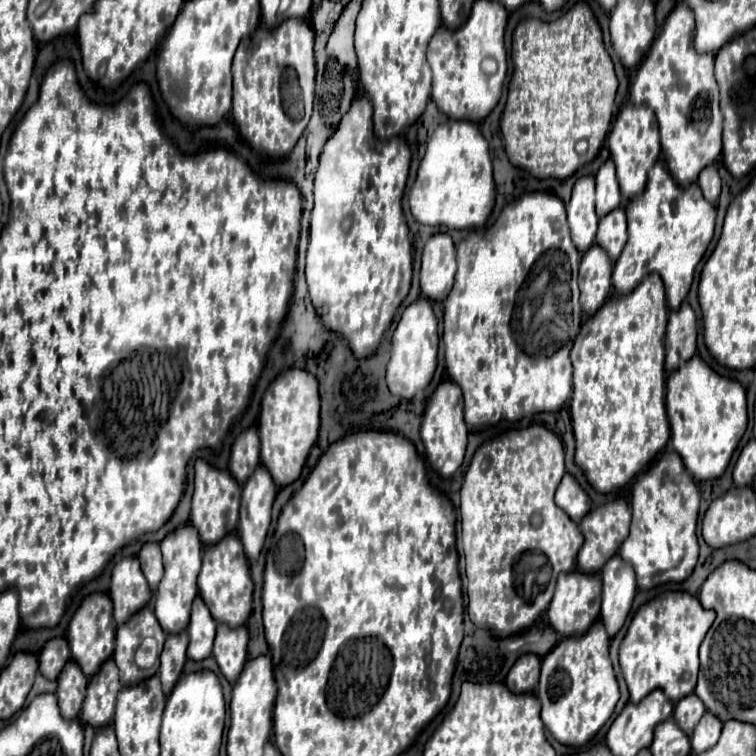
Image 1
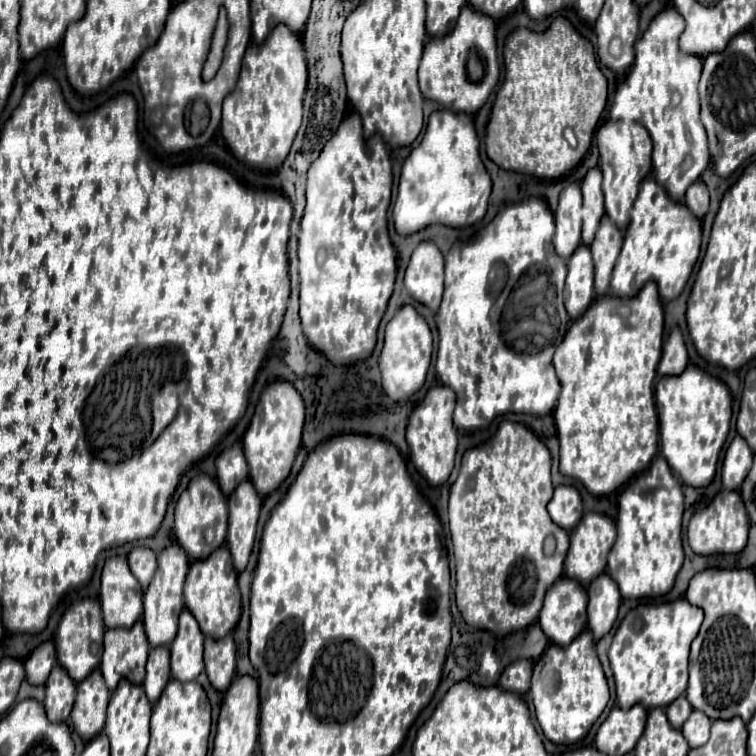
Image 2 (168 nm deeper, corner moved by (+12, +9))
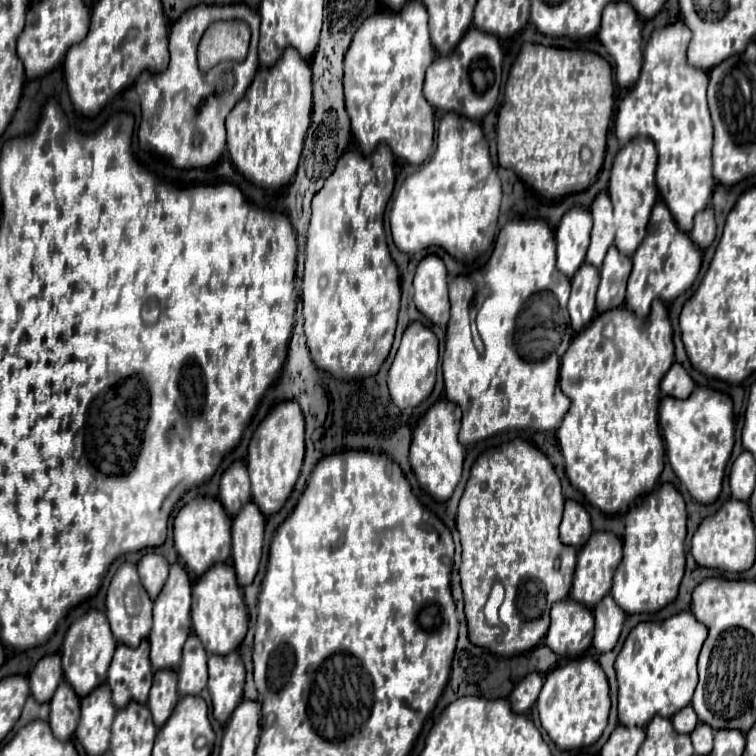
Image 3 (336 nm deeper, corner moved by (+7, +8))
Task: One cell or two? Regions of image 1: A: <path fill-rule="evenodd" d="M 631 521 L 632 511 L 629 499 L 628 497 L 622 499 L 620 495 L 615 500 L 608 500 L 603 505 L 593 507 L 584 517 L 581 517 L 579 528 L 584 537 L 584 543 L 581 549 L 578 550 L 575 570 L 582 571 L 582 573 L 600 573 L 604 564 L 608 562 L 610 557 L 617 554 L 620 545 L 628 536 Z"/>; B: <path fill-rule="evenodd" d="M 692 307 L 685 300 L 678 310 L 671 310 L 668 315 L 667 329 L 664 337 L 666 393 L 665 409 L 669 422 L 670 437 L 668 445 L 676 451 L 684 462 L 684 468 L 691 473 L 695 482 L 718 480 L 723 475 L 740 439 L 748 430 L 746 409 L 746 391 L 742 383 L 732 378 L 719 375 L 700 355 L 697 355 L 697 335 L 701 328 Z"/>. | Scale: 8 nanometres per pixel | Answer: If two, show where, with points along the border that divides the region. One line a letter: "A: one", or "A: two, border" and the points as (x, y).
A: one
B: two, border (695, 355), (680, 367), (667, 373)

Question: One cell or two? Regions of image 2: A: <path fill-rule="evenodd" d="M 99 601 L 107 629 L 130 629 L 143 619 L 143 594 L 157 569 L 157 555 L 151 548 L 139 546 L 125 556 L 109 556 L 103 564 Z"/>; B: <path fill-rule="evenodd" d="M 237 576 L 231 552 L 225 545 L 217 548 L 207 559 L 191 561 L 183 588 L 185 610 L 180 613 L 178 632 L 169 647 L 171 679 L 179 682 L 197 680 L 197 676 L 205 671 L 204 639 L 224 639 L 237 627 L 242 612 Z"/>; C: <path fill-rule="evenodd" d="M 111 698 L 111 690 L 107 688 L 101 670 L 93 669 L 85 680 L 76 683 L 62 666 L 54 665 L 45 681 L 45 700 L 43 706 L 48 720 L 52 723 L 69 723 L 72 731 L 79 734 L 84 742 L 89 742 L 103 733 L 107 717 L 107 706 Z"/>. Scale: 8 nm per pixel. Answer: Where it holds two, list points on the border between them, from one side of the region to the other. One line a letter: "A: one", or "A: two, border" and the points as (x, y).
A: two, border (127, 557), (129, 570), (144, 589)
B: two, border (185, 609), (194, 618), (201, 634), (205, 638)
C: two, border (77, 683), (76, 695), (68, 721)

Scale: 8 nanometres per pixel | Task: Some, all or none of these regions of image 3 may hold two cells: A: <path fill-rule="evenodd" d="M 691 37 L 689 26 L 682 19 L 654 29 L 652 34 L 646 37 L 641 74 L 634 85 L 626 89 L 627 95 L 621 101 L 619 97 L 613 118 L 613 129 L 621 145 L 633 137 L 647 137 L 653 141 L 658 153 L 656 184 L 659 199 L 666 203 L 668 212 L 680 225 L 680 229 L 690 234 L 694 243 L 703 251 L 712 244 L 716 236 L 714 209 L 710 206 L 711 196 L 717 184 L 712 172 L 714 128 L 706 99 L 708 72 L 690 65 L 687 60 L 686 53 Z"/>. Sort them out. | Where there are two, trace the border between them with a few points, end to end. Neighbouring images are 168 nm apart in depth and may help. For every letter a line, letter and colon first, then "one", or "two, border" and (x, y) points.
A: two, border (709, 206), (705, 206), (693, 218), (690, 233)

